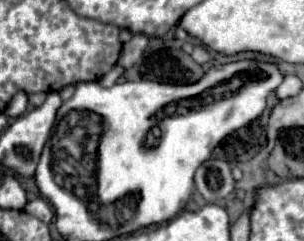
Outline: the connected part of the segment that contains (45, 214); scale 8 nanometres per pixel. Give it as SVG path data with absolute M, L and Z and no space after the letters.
M35 198L35 200L31 200L31 202L25 206L25 212L31 214L31 216L35 216L35 218L39 218L39 220L43 220L43 222L47 222L47 224L53 220L53 210L51 210L51 206L47 204L45 198Z

